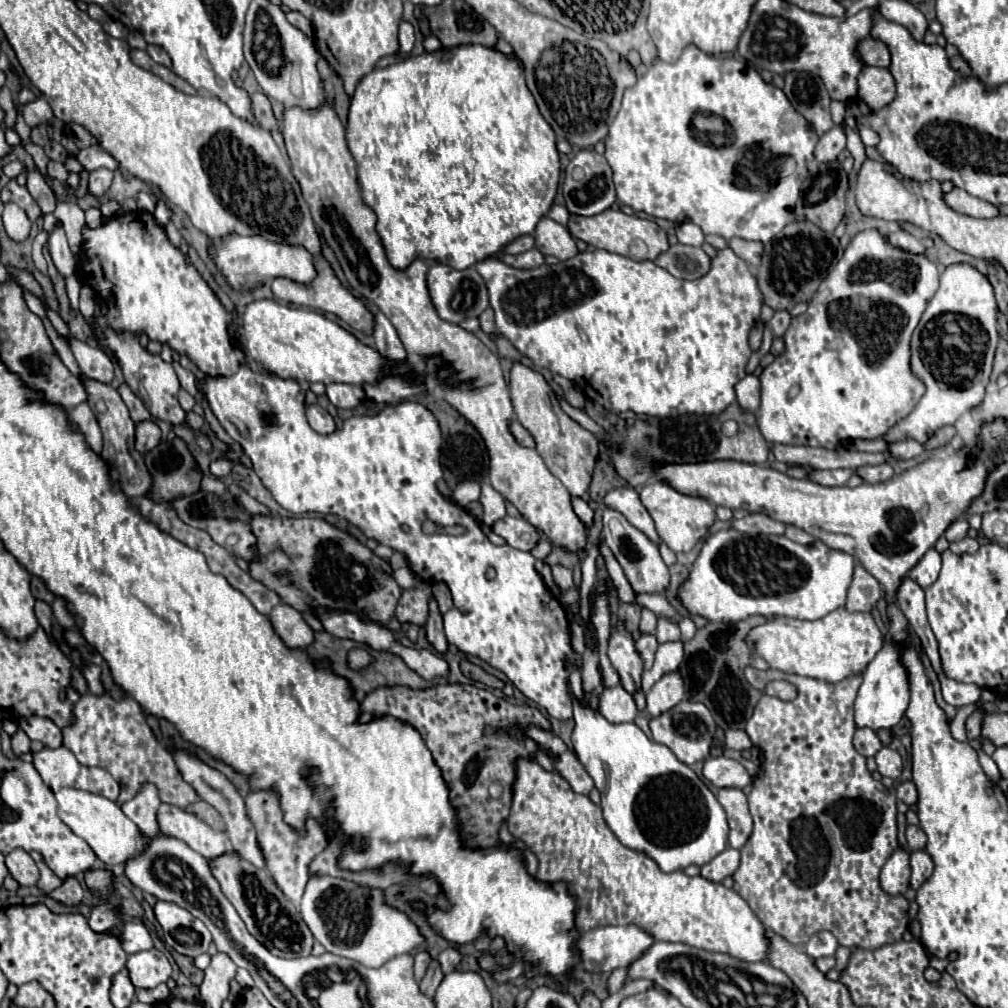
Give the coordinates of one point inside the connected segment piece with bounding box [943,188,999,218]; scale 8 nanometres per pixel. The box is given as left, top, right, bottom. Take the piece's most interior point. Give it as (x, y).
(959, 200)

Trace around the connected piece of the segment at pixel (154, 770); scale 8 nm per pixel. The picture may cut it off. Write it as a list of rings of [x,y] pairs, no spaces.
[[[83,694],[81,700],[75,704],[75,722],[63,728],[63,746],[69,748],[79,764],[83,766],[99,766],[105,768],[117,782],[125,784],[121,790],[117,804],[131,800],[141,784],[153,782],[159,788],[159,796],[163,802],[175,804],[187,812],[193,812],[201,820],[205,820],[213,830],[225,830],[219,812],[203,802],[187,782],[183,782],[171,752],[155,738],[153,730],[149,728],[141,706],[131,698],[125,696],[117,702],[111,696],[93,696]]]

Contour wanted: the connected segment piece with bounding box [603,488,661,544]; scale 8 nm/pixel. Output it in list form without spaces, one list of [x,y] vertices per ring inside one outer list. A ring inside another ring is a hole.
[[[613,488],[603,498],[603,504],[607,508],[613,508],[613,510],[621,512],[629,520],[629,524],[633,524],[635,528],[639,528],[641,532],[645,532],[655,544],[661,542],[659,534],[655,532],[653,518],[645,510],[645,506],[639,500],[639,494],[633,488]]]

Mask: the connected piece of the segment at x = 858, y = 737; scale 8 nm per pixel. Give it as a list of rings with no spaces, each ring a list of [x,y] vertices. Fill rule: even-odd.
[[[857,728],[855,730],[853,744],[855,744],[857,752],[863,754],[863,756],[873,756],[883,746],[881,740],[877,738],[877,734],[873,730],[867,730],[867,728]]]

